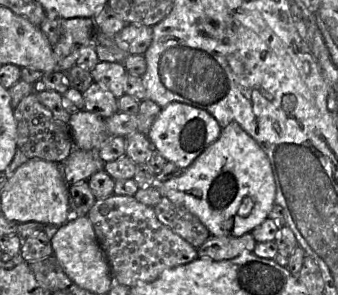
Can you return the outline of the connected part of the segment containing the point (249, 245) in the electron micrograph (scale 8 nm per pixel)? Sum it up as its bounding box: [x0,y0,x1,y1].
[198,233,256,261]

